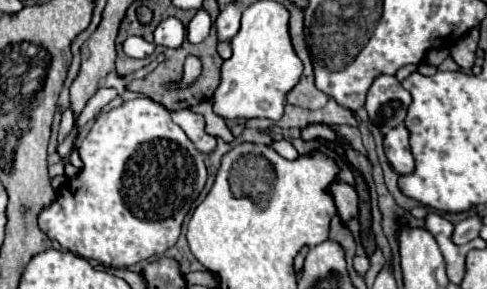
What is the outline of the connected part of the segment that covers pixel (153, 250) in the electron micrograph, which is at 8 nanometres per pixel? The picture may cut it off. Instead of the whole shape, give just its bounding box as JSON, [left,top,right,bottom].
[39,97,207,267]

